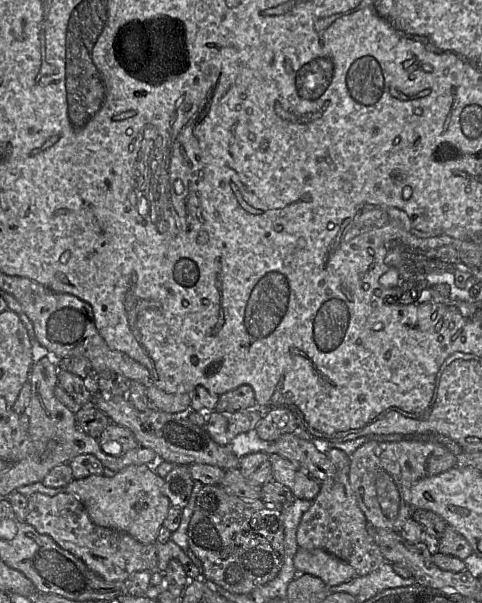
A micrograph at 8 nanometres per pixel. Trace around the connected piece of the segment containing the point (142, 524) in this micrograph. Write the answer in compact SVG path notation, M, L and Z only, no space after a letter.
M130 465L112 475L90 475L83 479L73 479L63 488L66 493L80 500L96 525L124 532L143 544L156 542L158 531L163 526L170 507L169 499L164 493L164 479L152 470L152 465Z

